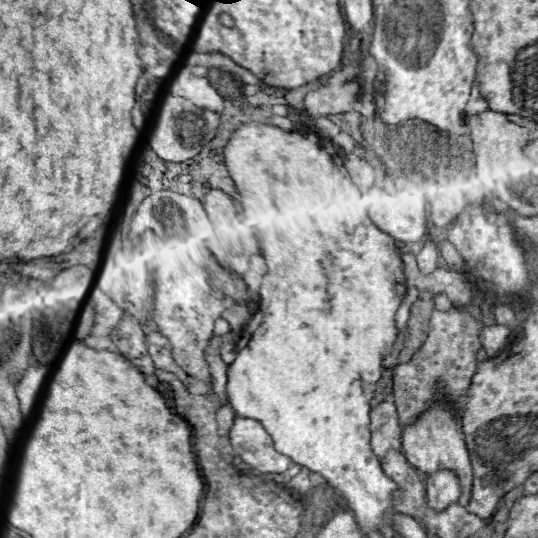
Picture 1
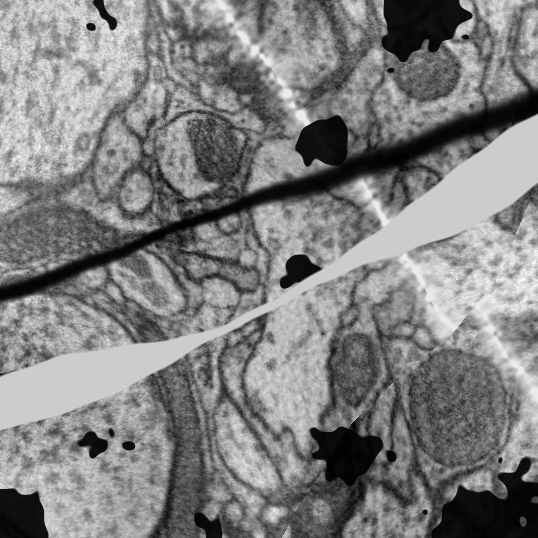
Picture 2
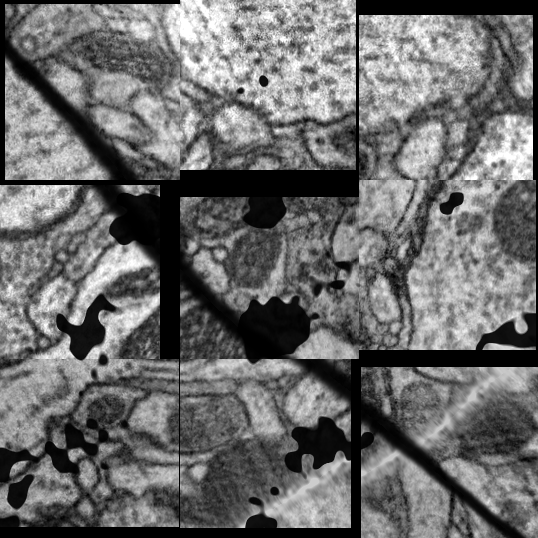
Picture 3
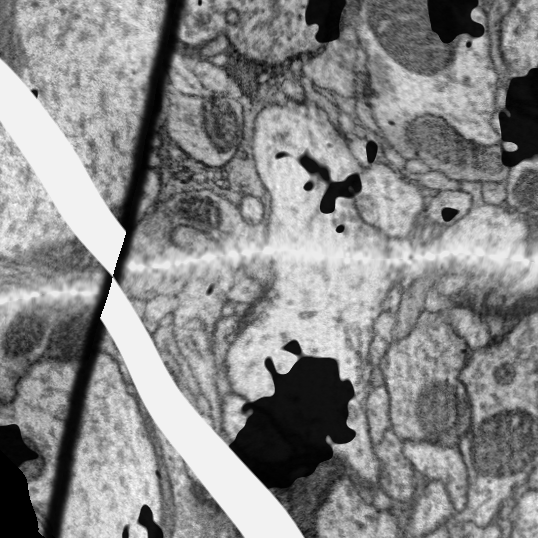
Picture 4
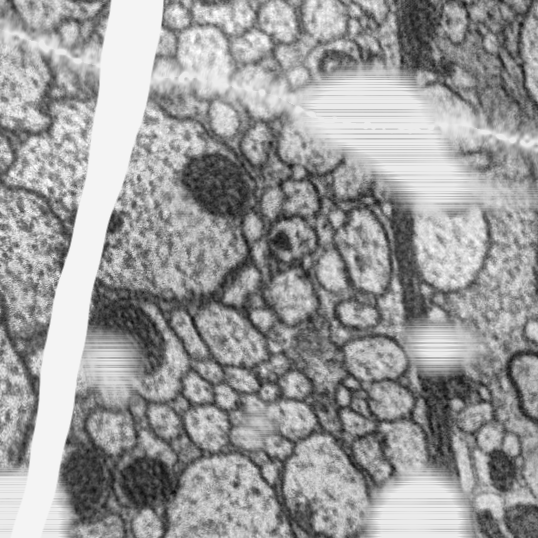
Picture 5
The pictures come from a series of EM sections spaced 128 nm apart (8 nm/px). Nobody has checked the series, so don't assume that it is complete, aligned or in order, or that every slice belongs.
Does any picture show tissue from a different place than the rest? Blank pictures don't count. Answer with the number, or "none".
5

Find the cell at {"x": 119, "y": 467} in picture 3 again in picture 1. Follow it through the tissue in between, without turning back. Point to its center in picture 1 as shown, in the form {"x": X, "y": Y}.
{"x": 442, "y": 487}

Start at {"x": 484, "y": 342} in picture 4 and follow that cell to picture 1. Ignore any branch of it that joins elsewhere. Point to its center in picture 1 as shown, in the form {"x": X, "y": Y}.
{"x": 493, "y": 339}

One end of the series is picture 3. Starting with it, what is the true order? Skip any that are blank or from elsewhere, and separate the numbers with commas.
3, 1, 4, 2

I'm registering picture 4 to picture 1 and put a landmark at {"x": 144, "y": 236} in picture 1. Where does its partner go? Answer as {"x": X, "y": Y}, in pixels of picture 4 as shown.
{"x": 176, "y": 225}

